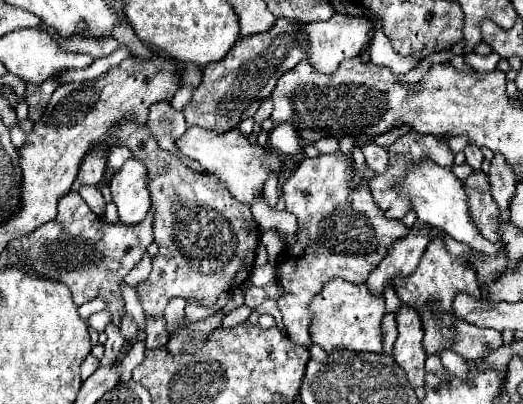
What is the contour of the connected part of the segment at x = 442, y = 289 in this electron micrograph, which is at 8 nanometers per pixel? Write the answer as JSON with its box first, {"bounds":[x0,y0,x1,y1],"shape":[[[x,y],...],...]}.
{"bounds":[394,239,482,353],"shape":[[[432,239],[426,247],[418,269],[412,275],[394,279],[396,293],[404,305],[414,307],[422,317],[424,327],[424,349],[426,353],[438,353],[440,349],[448,349],[452,343],[452,319],[456,317],[452,311],[452,299],[458,291],[466,291],[474,297],[482,297],[480,285],[476,281],[476,271],[464,263],[462,259],[448,253],[444,239]]]}

